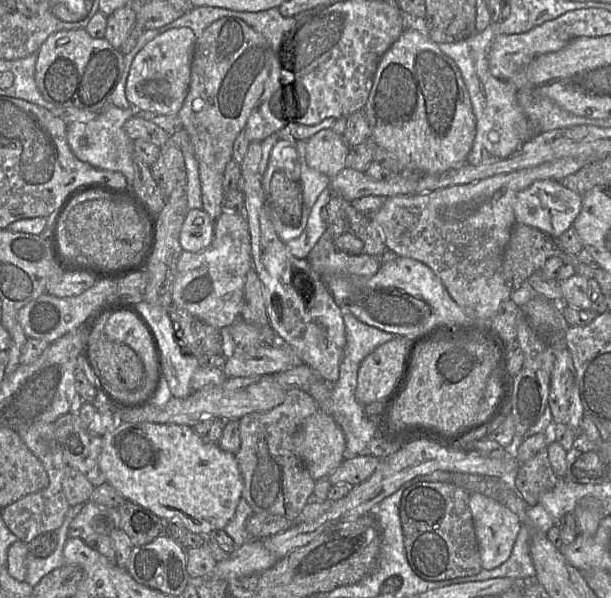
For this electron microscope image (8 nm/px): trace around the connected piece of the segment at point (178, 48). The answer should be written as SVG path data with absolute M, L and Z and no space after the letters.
M189 27L168 29L136 55L126 82L127 100L136 109L158 115L177 114L185 100L197 38Z

